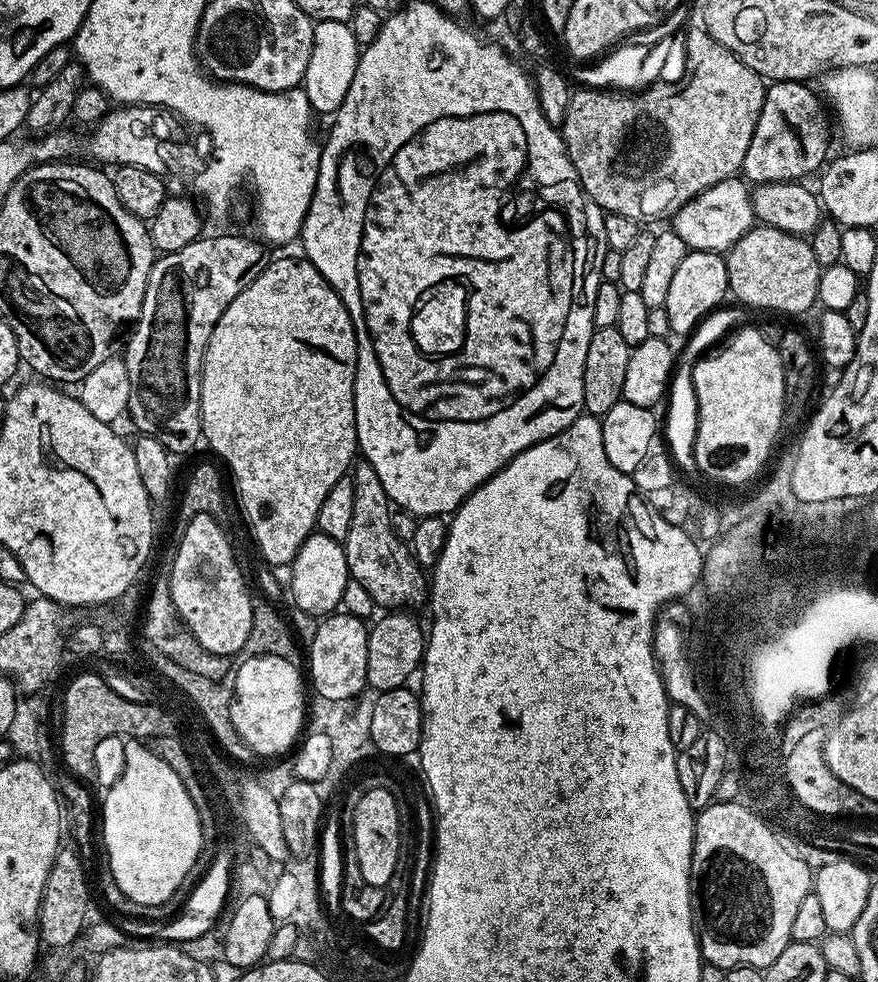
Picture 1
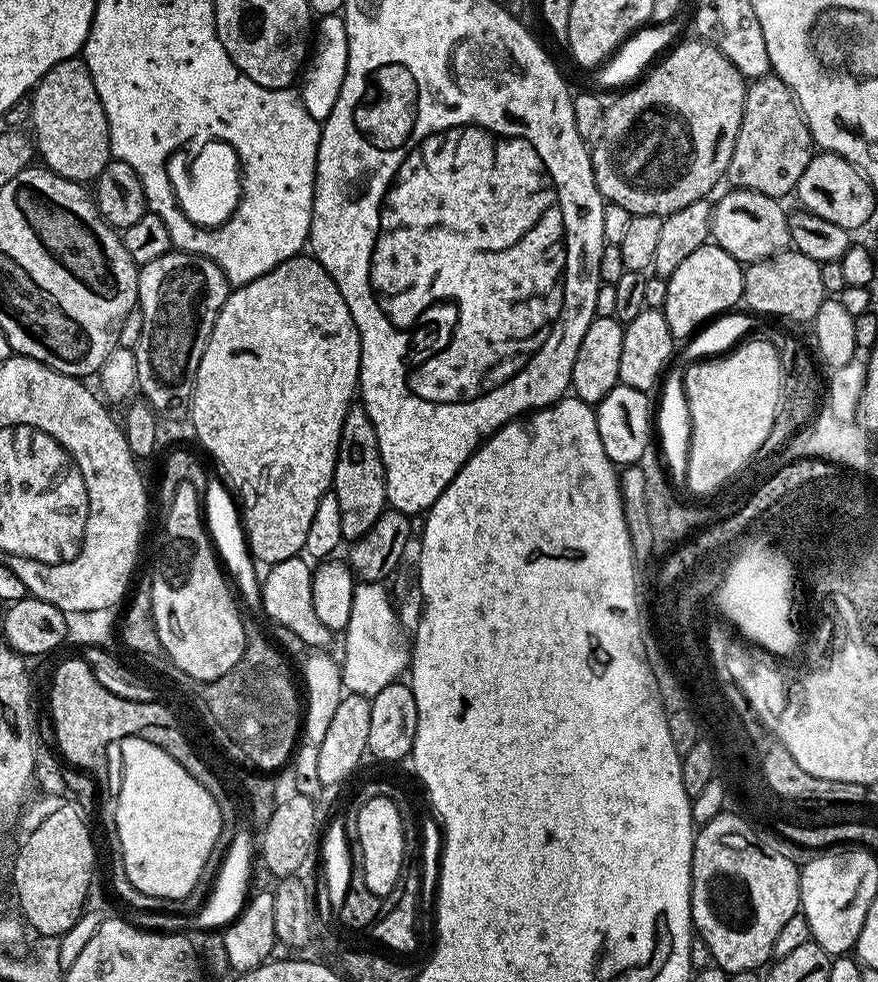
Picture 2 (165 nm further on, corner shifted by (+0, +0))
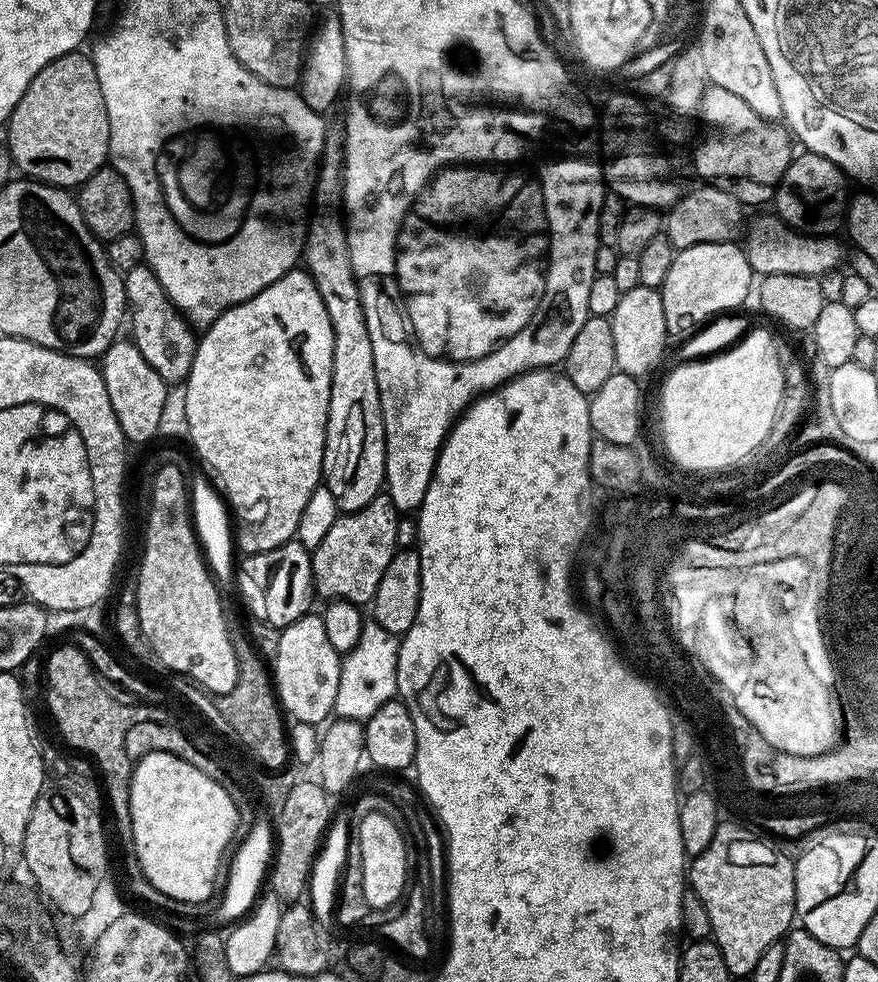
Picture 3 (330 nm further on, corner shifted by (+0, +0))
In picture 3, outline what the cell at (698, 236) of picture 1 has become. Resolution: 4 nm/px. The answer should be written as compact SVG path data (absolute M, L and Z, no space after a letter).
M779 215L760 216L747 229L748 244L746 243L746 251L748 253L748 261L752 267L753 273L759 274L761 277L770 274L802 274L803 276L819 276L824 272L834 272L841 267L840 263L845 263L846 252L844 256L844 248L838 241L832 237L832 234L809 234L801 232L794 228L789 228Z

